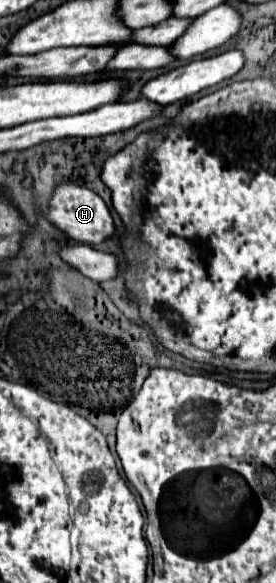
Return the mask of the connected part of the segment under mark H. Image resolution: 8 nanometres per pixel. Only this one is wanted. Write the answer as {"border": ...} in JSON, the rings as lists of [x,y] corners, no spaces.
{"border":[[[74,184],[56,186],[56,190],[50,198],[48,220],[54,226],[58,226],[62,232],[66,232],[68,238],[72,238],[76,242],[84,242],[84,244],[100,244],[100,242],[108,240],[110,236],[114,236],[114,232],[116,232],[116,224],[110,216],[110,210],[104,204],[104,200],[96,192],[82,188],[82,186],[74,186]]]}

